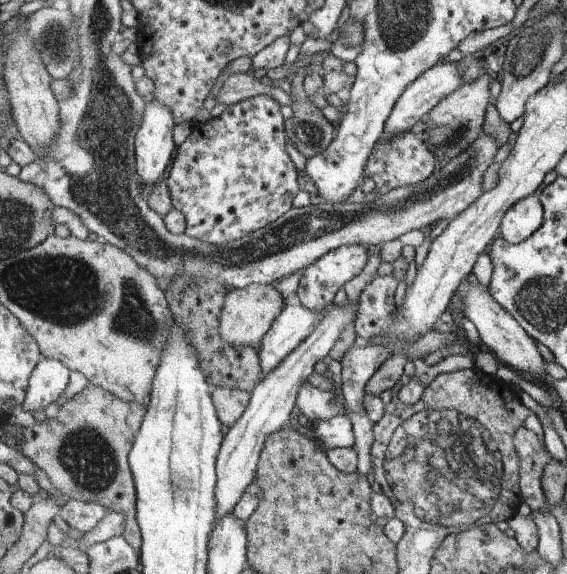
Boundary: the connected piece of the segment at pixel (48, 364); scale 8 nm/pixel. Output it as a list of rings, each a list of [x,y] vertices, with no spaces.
[[[46,357],[40,360],[31,375],[23,409],[30,413],[46,411],[47,405],[56,403],[66,393],[72,372],[63,361]]]

